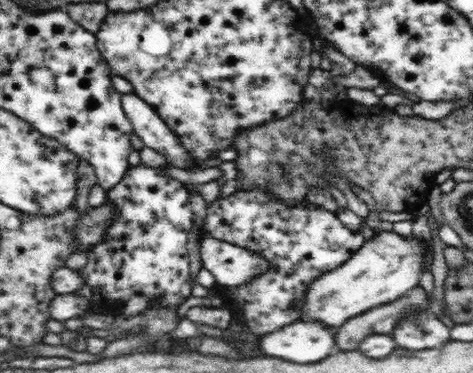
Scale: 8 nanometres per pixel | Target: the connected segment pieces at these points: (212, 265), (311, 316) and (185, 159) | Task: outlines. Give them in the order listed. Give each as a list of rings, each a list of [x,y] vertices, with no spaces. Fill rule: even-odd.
[[[208,235],[200,240],[200,254],[203,267],[214,275],[221,288],[252,283],[270,268],[262,252]]]
[[[394,232],[376,233],[344,264],[321,274],[308,285],[304,304],[301,304],[301,320],[314,320],[324,326],[340,326],[352,316],[404,298],[409,290],[419,287],[425,249],[423,242],[417,238],[408,240]]]
[[[123,94],[122,108],[132,123],[133,132],[148,148],[156,149],[164,156],[167,164],[180,169],[190,169],[190,153],[180,145],[178,135],[168,127],[156,109],[138,95]]]

